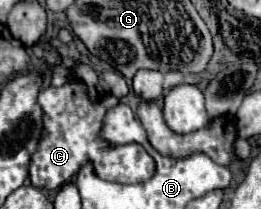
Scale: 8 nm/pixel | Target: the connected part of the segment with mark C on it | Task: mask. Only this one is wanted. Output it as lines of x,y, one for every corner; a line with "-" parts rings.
67,81
63,87
47,87
39,93
37,103
43,109
43,137
37,143
37,151
29,163
29,181
33,187
57,191
61,185
69,183
83,163
91,163
97,177
117,183
143,183
153,177
155,163
153,157
137,143
127,143
113,147
109,141
101,139
101,127
105,111
119,103
117,97
103,93
101,99
91,101
87,85
83,81

